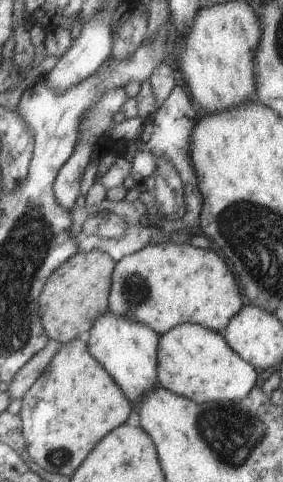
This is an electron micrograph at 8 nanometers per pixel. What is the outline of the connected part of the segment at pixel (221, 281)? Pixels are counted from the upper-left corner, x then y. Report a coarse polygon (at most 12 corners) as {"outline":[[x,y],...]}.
{"outline":[[157,243],[116,263],[108,309],[159,336],[243,309],[217,250]]}

